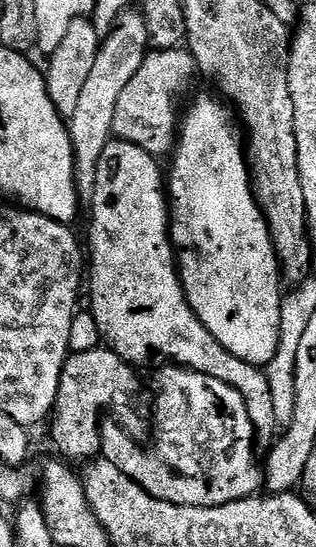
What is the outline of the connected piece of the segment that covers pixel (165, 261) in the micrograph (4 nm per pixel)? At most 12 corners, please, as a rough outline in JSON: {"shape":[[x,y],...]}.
{"shape":[[111,140],[88,242],[89,313],[135,367],[236,388],[257,437],[265,373],[188,304],[159,159]]}

